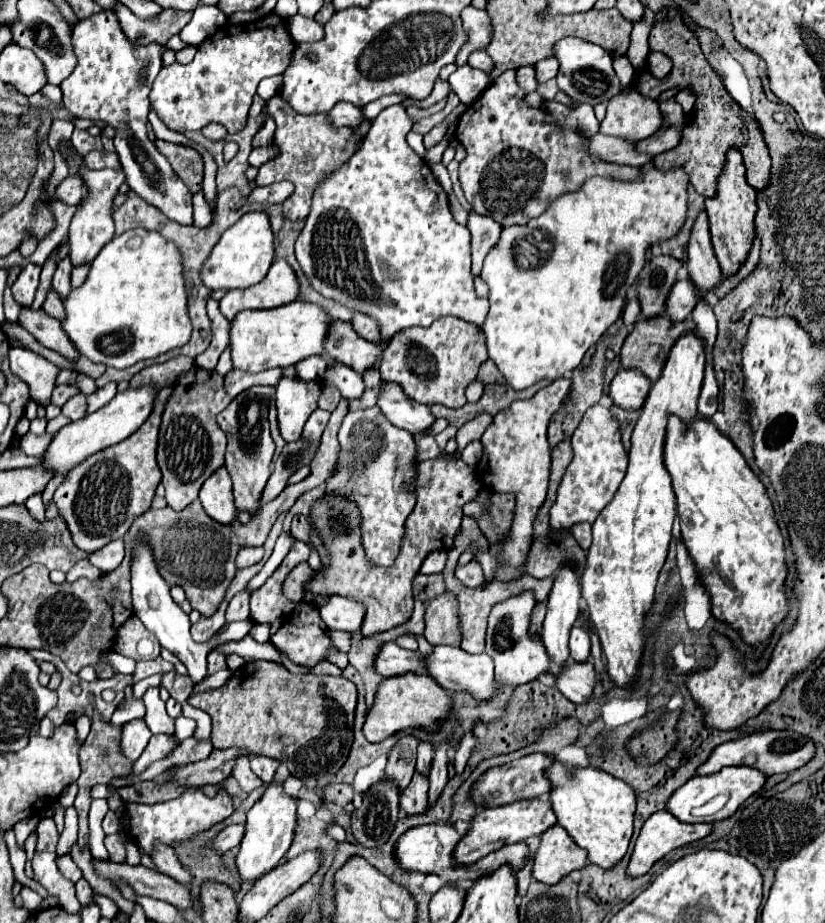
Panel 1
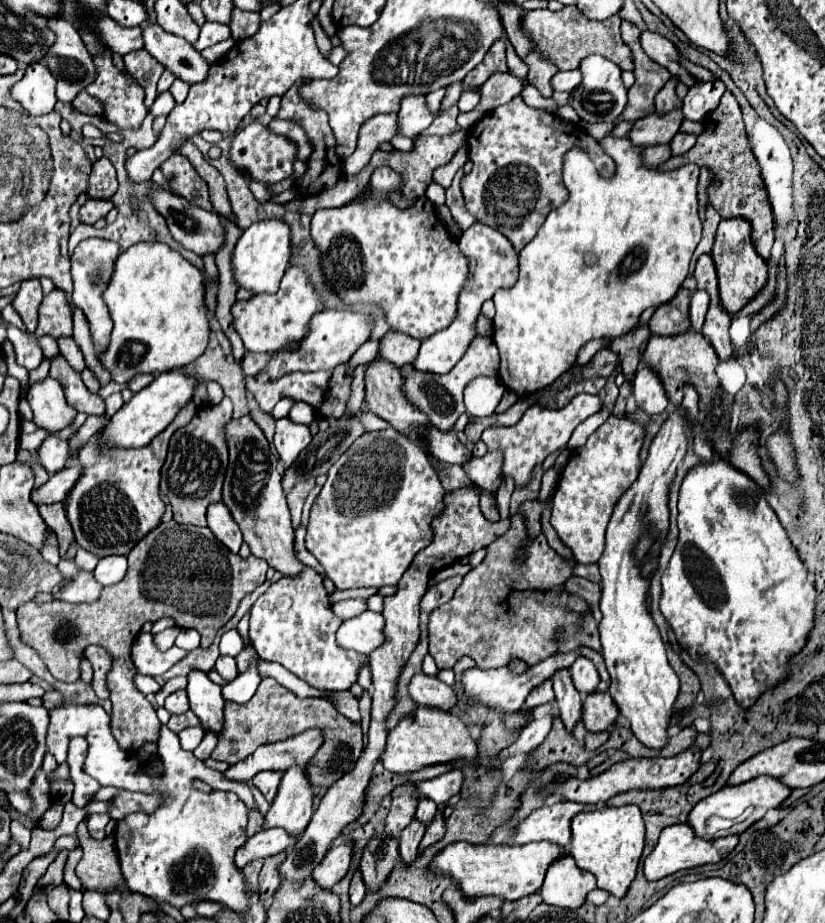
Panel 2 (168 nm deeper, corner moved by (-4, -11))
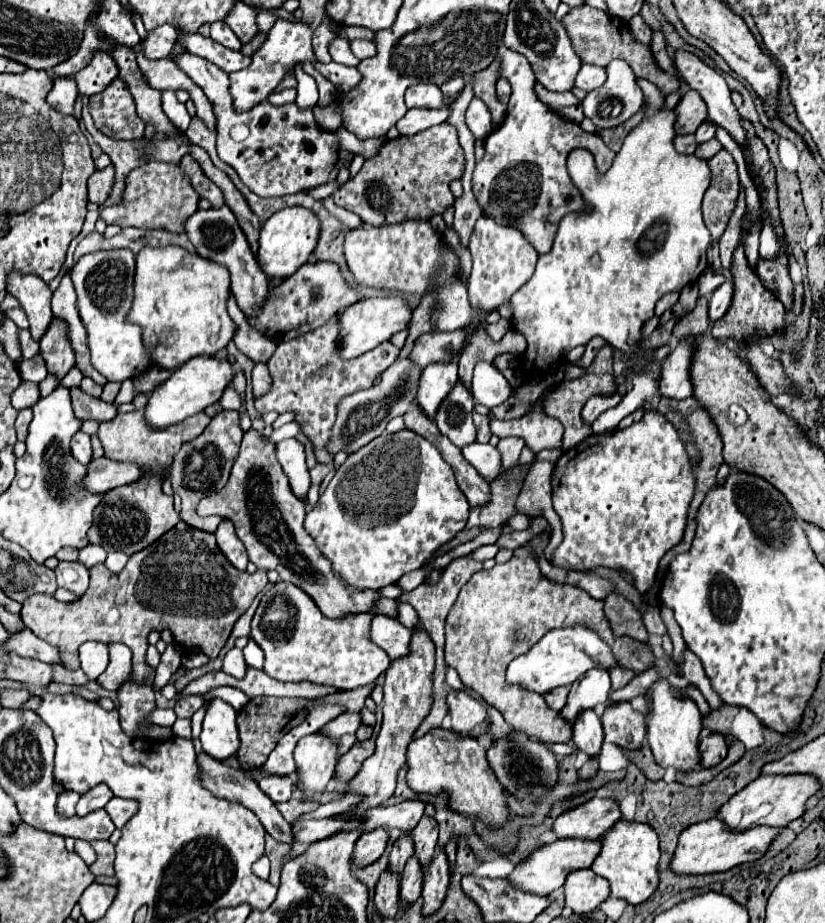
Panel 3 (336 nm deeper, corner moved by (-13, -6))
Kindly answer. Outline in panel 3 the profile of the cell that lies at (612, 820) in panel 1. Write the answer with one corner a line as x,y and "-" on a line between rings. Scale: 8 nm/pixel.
618,821
614,829
602,839
602,851
592,865
596,875
602,875
610,883
610,895
624,899
630,905
640,905
650,899
658,887
658,861
660,861
660,839
650,825

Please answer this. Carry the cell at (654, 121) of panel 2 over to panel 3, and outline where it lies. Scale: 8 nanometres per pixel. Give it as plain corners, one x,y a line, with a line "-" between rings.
688,91
682,101
678,103
678,107
674,109
678,119
676,119
676,133
678,135
688,135
694,133
702,121
706,121
706,103
704,99
696,93
696,91

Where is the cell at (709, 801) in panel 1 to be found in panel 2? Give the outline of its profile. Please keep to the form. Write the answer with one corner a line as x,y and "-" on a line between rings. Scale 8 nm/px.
759,776
759,778
749,780
745,784
725,786
721,790
717,790
715,794
709,794
707,798
703,798
701,802
695,804
695,808
687,816
687,822
693,828
695,836
706,840
731,836
731,834
741,834
753,822
763,818
763,814
769,808
779,806
789,796
789,792
791,790
785,784
781,784
779,780
769,778
769,776

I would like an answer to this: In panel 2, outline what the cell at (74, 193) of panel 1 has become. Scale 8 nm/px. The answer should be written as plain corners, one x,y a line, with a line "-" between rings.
89,198
83,206
81,206
81,210
79,210
79,214
81,214
81,220
85,222
85,224
95,224
99,218
103,218
103,216
107,216
107,212
111,210
111,200
97,200
97,198

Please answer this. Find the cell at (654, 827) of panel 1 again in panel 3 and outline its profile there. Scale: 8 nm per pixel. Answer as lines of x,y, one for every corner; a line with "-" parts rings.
708,819
690,825
688,829
682,831
678,839
678,849
672,857
672,869
676,873
694,873
694,875
728,871
736,865
760,859
772,845
772,841
778,837
778,833
780,829
772,829
772,827
750,827
746,831
730,831
718,819

